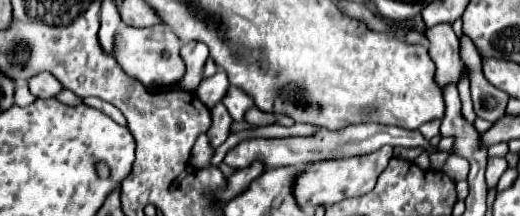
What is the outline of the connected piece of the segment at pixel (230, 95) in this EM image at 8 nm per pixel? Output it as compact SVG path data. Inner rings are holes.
M230 87L226 97L222 99L222 103L226 105L226 109L228 109L228 113L232 115L234 121L244 121L246 111L254 107L252 99L242 89L238 89L238 87Z

